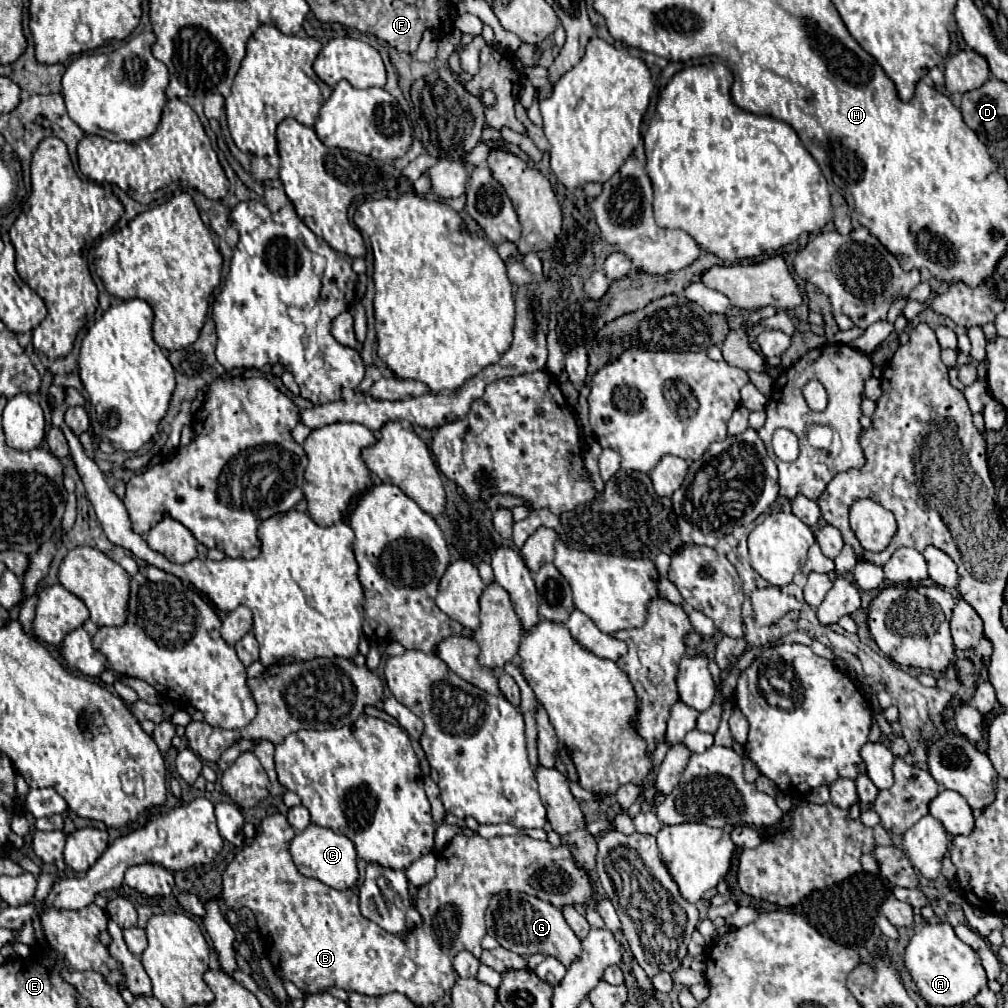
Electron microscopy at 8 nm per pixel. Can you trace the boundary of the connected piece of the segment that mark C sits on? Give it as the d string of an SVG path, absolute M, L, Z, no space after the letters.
M311 823L305 831L301 831L293 837L289 851L291 851L293 863L295 863L295 867L299 869L301 875L319 879L333 889L355 887L357 877L359 877L357 853L355 853L353 841L347 835L341 835L341 833L335 833L333 829Z

